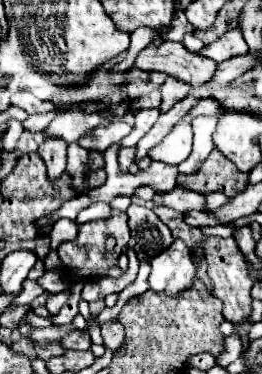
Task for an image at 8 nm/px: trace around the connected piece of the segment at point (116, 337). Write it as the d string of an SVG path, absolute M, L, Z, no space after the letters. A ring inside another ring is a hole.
M109 321L101 327L101 335L103 335L103 343L107 349L111 351L121 351L123 349L123 325L119 321Z

